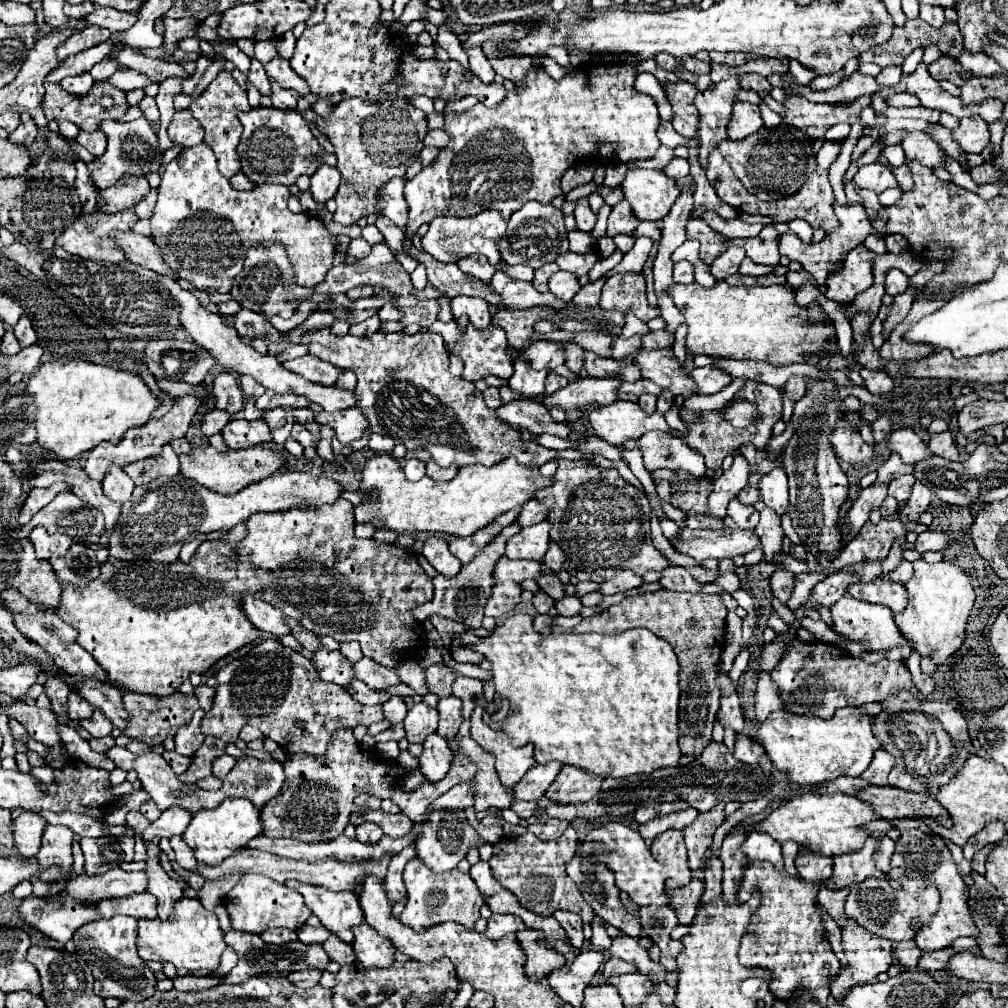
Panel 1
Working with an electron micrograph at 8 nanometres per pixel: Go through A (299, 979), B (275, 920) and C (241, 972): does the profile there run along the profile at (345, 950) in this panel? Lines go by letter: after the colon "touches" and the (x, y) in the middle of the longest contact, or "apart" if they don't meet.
A: apart
B: apart
C: touches (327, 952)

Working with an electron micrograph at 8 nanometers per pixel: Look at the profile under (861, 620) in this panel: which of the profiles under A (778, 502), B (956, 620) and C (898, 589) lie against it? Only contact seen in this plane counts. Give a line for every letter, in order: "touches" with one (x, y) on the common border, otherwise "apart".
A: apart
B: touches (900, 630)
C: touches (870, 602)

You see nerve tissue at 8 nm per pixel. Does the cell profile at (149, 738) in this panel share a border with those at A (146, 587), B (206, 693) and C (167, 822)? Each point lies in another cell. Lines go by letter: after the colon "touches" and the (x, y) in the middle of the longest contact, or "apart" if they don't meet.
A: touches (150, 694)
B: touches (197, 699)
C: apart

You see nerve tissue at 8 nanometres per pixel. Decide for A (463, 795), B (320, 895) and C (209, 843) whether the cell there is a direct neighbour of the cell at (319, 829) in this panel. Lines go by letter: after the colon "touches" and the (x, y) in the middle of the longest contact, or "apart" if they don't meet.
A: touches (447, 791)
B: apart
C: touches (261, 821)

